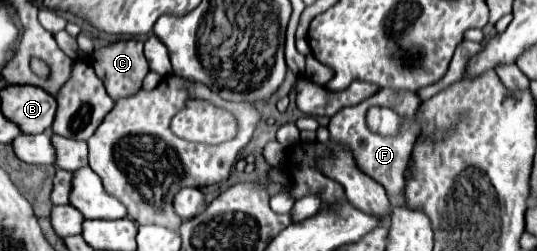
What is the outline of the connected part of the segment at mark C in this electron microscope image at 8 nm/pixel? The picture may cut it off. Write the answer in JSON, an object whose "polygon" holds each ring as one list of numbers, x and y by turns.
{"polygon":[[134,39,100,47,92,53,90,61,114,101,136,93,142,87,142,79,150,71,144,57,144,43]]}

